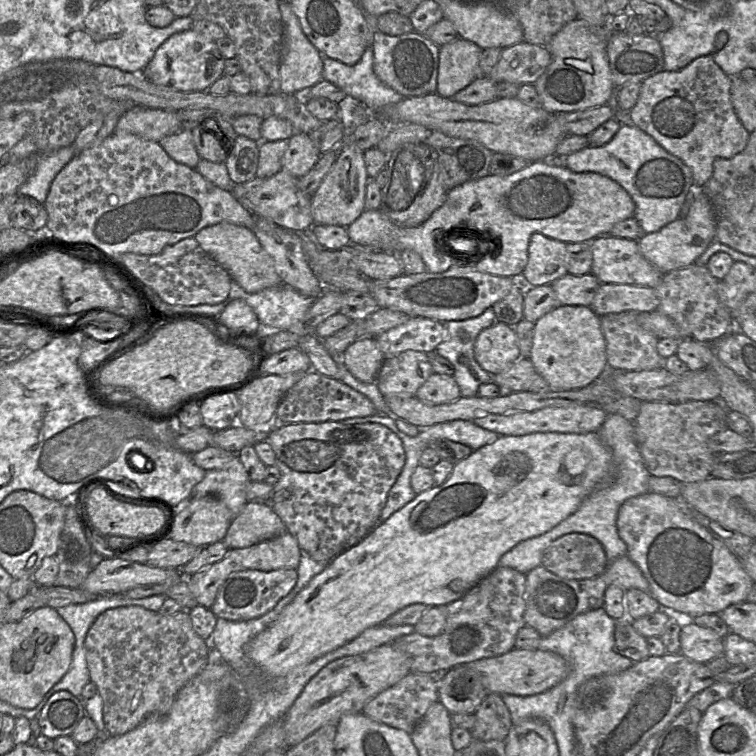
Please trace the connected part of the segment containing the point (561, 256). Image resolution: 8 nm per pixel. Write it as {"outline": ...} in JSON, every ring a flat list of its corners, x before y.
{"outline":[[534,233,529,242,528,262,519,279,521,285,549,285,567,273,566,243]]}

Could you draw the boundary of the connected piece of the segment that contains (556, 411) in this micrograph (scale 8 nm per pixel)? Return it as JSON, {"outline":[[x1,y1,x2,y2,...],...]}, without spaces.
{"outline":[[545,407,528,412,488,414,474,419,473,422,484,429,496,432,501,436,520,436,536,432,585,434,597,432,607,419,608,415,610,414,595,407]]}

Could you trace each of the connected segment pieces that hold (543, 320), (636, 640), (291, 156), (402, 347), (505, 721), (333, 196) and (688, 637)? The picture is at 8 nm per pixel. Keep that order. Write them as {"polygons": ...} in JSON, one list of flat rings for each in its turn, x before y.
{"polygons":[[[556,306,535,322,528,358,552,390,568,391,587,387,606,375,608,367,601,317,587,306]],[[623,618,616,620,614,651,632,660,640,662,650,656,647,640,632,625,632,620]],[[295,133,288,139,288,147,282,157,282,169,296,178,307,174,321,157,321,152,306,133]],[[411,317,407,322,374,337,385,358,407,350,435,353,445,337,445,324,426,317]],[[488,694,475,712,475,724,470,730,473,740,504,741,513,726,510,712,499,694]],[[341,143,335,163,311,197,314,225,337,225,346,228,352,224,365,210,368,181,364,151,353,144]],[[692,619,683,621,680,631,681,654,708,663,724,653,723,638,709,628,696,625]]]}

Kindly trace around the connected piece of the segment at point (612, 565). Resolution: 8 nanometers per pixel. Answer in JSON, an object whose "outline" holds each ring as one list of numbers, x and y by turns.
{"outline":[[628,555,609,562,601,577,608,586,615,585,625,591,630,589,639,589,644,592,649,591,647,579,637,565,630,560]]}

